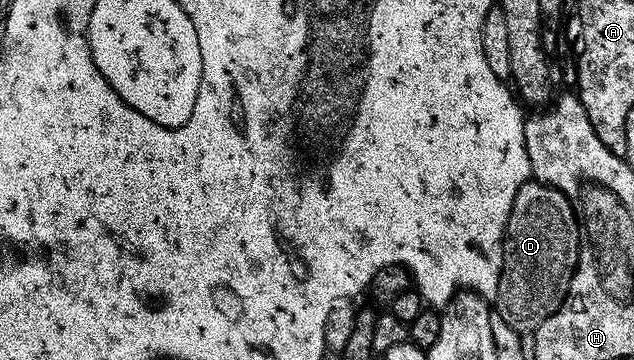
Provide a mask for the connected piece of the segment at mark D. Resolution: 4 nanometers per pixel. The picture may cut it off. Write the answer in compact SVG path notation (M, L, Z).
M529 179L524 186L520 186L520 190L516 190L516 198L512 202L512 210L508 214L508 222L506 223L506 235L502 238L502 272L498 275L498 291L496 299L498 299L498 308L496 304L496 315L504 318L504 322L508 322L508 326L512 326L512 330L523 334L533 334L540 326L540 322L544 322L544 318L548 318L552 314L556 314L556 310L564 302L564 298L568 294L568 286L572 282L572 274L578 265L578 251L582 248L582 233L580 231L580 217L576 211L576 204L571 197L567 196L561 188L553 188L547 184L541 184L539 180Z

